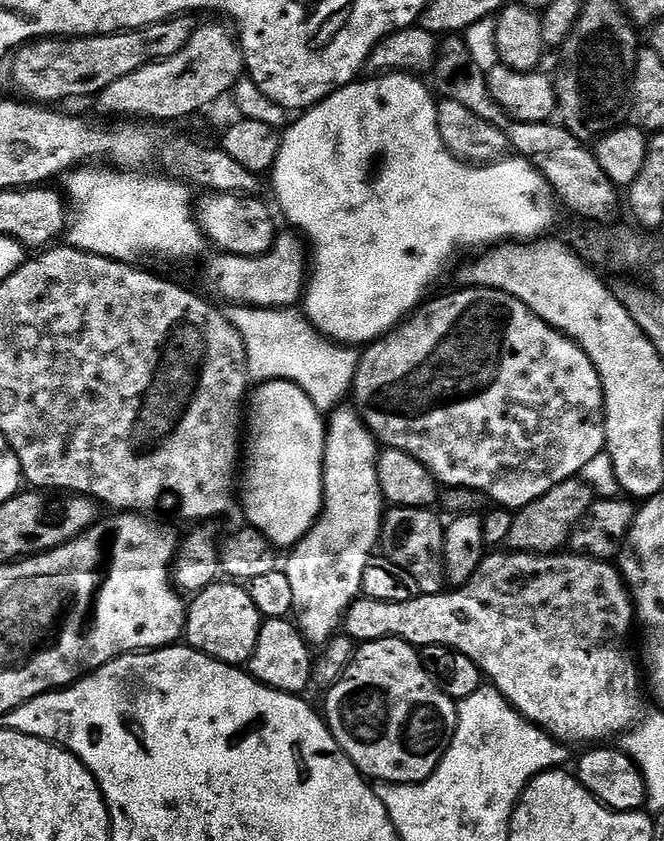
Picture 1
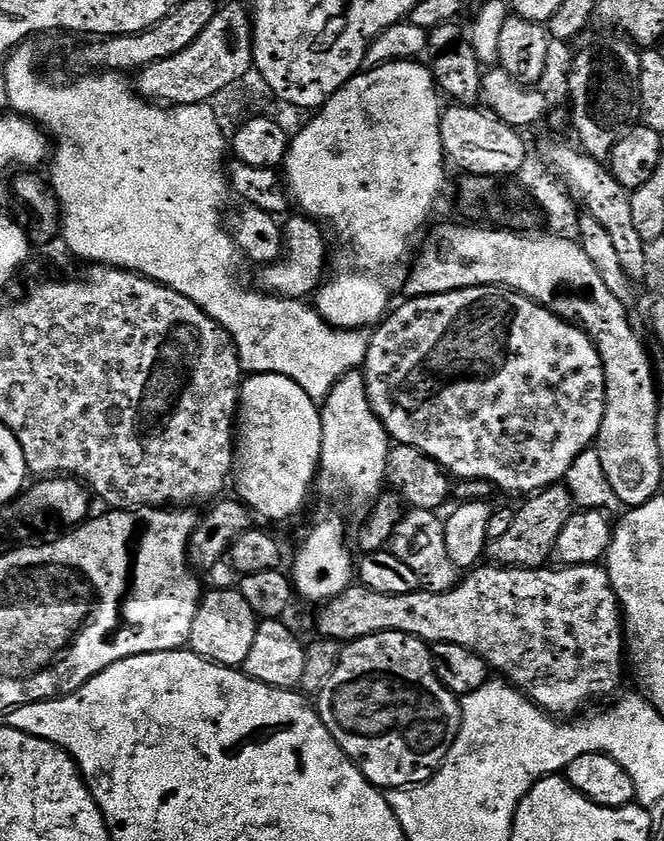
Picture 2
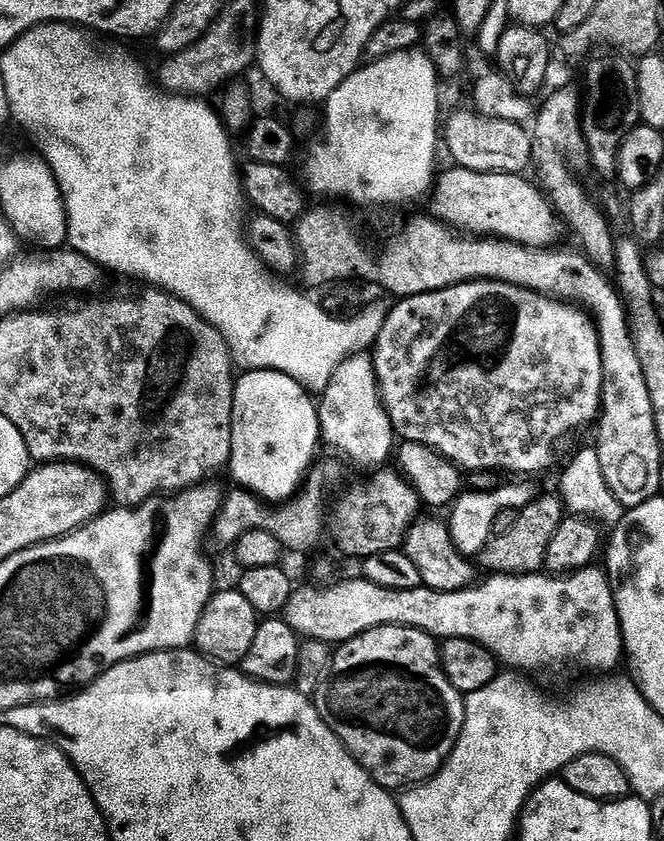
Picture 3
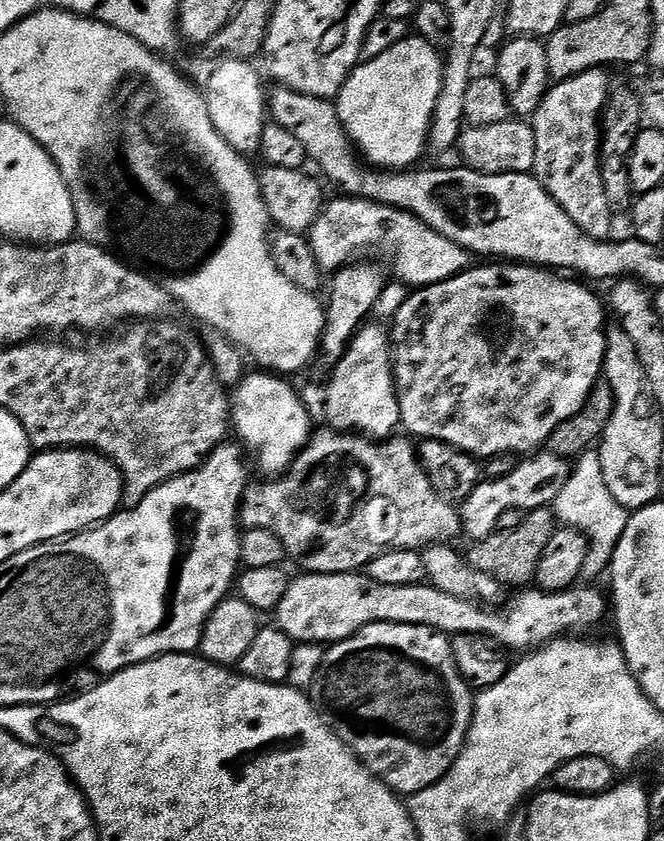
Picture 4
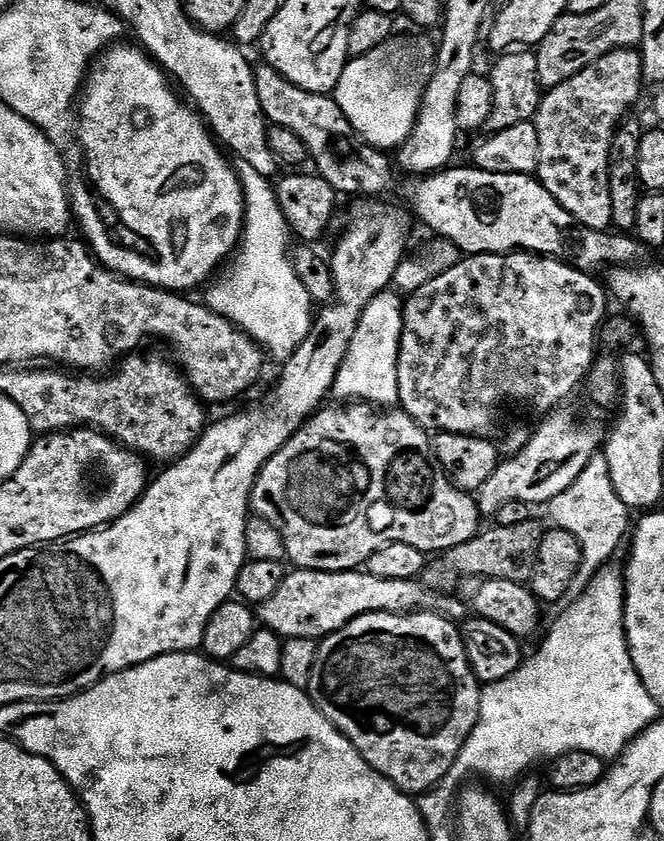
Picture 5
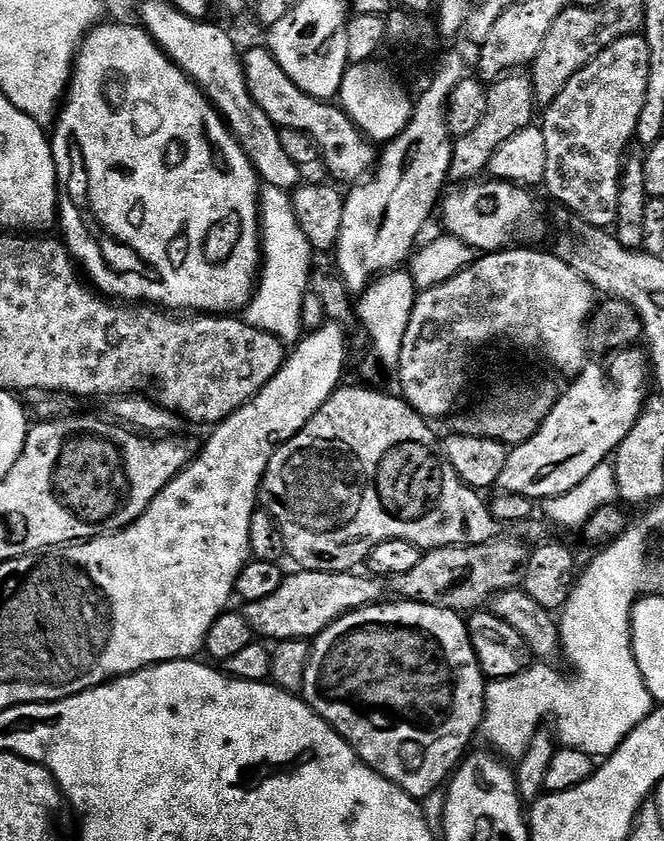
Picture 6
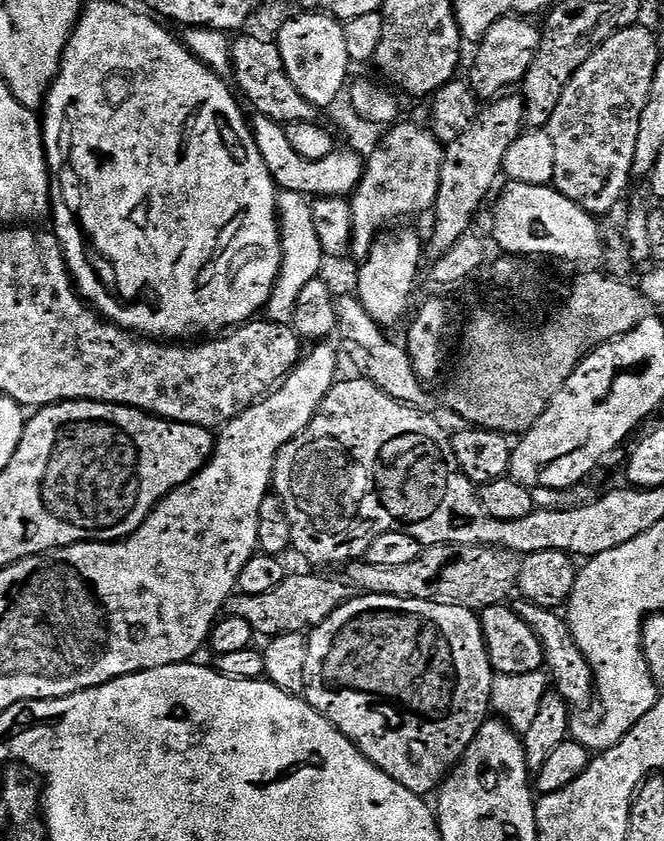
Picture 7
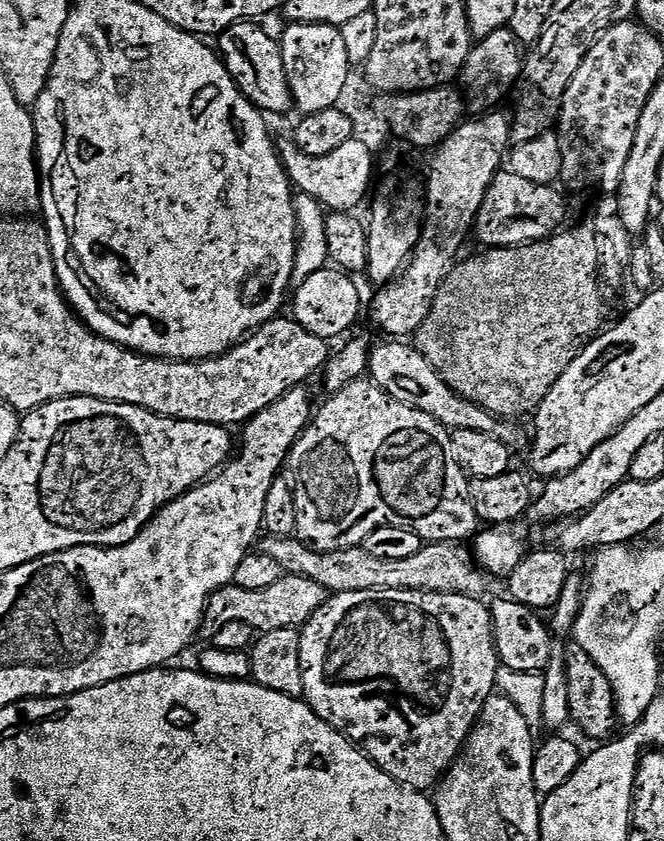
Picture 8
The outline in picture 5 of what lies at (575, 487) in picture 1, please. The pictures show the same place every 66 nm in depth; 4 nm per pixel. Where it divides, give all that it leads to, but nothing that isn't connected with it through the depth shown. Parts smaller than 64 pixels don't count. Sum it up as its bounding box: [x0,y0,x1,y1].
[423,518,546,594]

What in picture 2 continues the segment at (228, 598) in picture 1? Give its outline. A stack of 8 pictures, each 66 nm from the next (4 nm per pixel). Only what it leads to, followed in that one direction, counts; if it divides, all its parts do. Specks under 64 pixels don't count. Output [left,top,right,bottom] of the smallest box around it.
[187,588,258,669]

